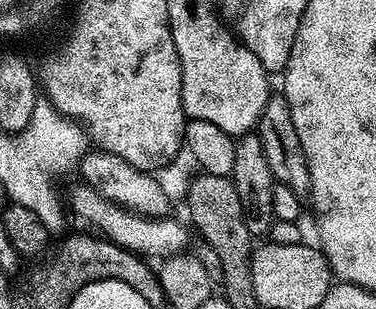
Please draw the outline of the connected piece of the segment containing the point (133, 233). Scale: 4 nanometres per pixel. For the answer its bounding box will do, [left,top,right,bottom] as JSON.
[68,183,187,259]

